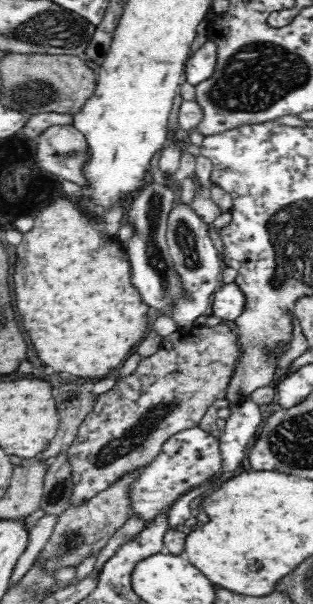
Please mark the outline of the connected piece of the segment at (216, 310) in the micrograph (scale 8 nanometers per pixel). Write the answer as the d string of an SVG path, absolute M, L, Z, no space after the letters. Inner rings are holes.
M236 282L221 284L211 299L211 312L233 324L246 309L246 296Z

